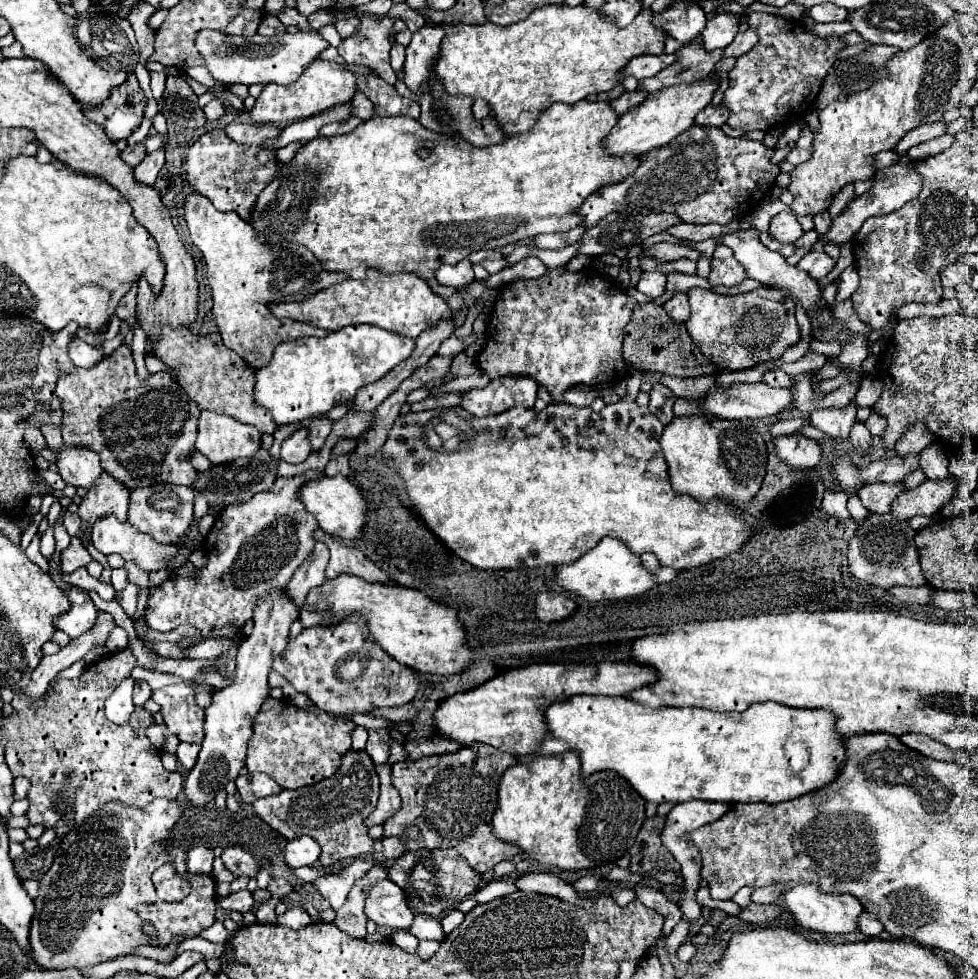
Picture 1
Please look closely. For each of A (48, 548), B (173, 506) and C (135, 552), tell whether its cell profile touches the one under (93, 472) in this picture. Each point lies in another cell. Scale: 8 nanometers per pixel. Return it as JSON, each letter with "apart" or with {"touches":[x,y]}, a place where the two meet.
{"A":"apart","B":"apart","C":"apart"}

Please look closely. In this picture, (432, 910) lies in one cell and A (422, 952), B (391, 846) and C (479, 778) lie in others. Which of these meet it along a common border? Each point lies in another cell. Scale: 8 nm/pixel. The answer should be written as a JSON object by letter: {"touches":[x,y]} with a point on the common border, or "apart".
{"A":"apart","B":{"touches":[398,857]},"C":{"touches":[447,848]}}

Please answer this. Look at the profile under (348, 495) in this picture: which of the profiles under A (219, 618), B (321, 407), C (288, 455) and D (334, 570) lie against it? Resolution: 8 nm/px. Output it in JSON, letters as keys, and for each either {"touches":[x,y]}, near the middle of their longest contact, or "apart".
{"A":{"touches":[304,503]},"B":"apart","C":"apart","D":{"touches":[334,536]}}

